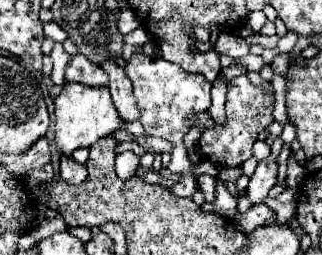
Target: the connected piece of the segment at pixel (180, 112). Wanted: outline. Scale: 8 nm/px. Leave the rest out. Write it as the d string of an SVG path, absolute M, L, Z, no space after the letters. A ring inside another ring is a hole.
M140 47L140 49L138 49L138 53L136 53L136 55L134 55L132 59L130 59L130 81L132 81L132 85L134 85L134 93L136 93L136 101L138 101L138 111L140 111L140 123L142 123L142 127L144 127L144 131L146 131L148 135L156 135L156 137L162 137L162 139L168 139L168 141L170 141L173 144L174 148L173 148L173 152L171 154L171 160L167 166L167 169L169 169L171 172L182 173L183 175L190 175L194 177L194 175L190 173L191 161L188 158L187 150L183 143L184 135L186 135L186 131L190 129L190 125L188 125L188 121L186 121L186 117L188 117L188 115L192 115L192 113L204 113L204 111L208 111L208 105L210 105L210 85L212 85L212 83L208 83L208 81L206 81L204 77L200 77L200 75L196 75L196 73L188 73L188 71L184 71L184 69L180 69L178 65L172 65L170 61L164 61L164 59L150 59L150 57L146 57L146 55L142 53L142 47Z

